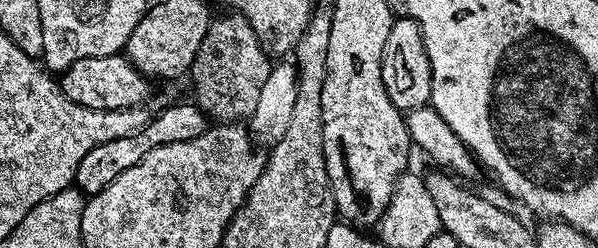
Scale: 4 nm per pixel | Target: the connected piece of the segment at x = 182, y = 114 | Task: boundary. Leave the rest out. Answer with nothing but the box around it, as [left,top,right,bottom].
[74,102,208,197]

